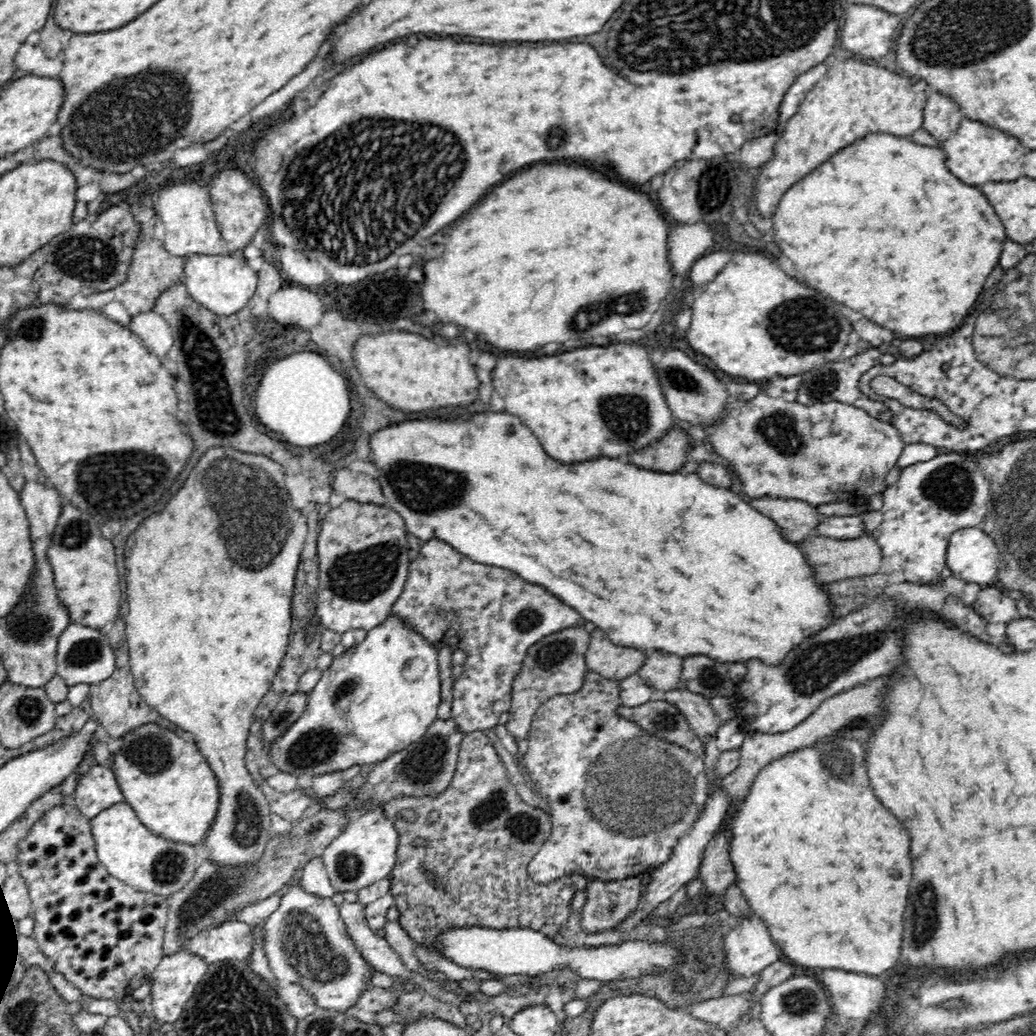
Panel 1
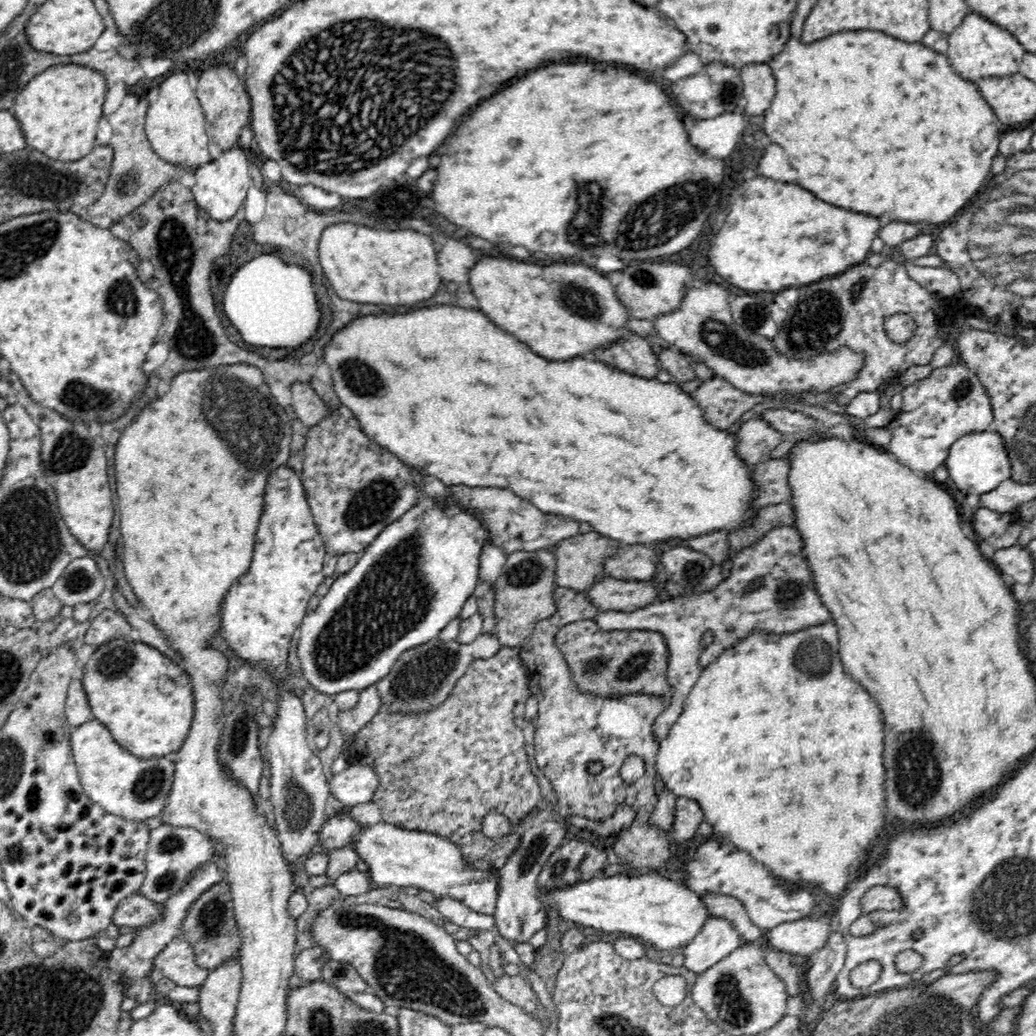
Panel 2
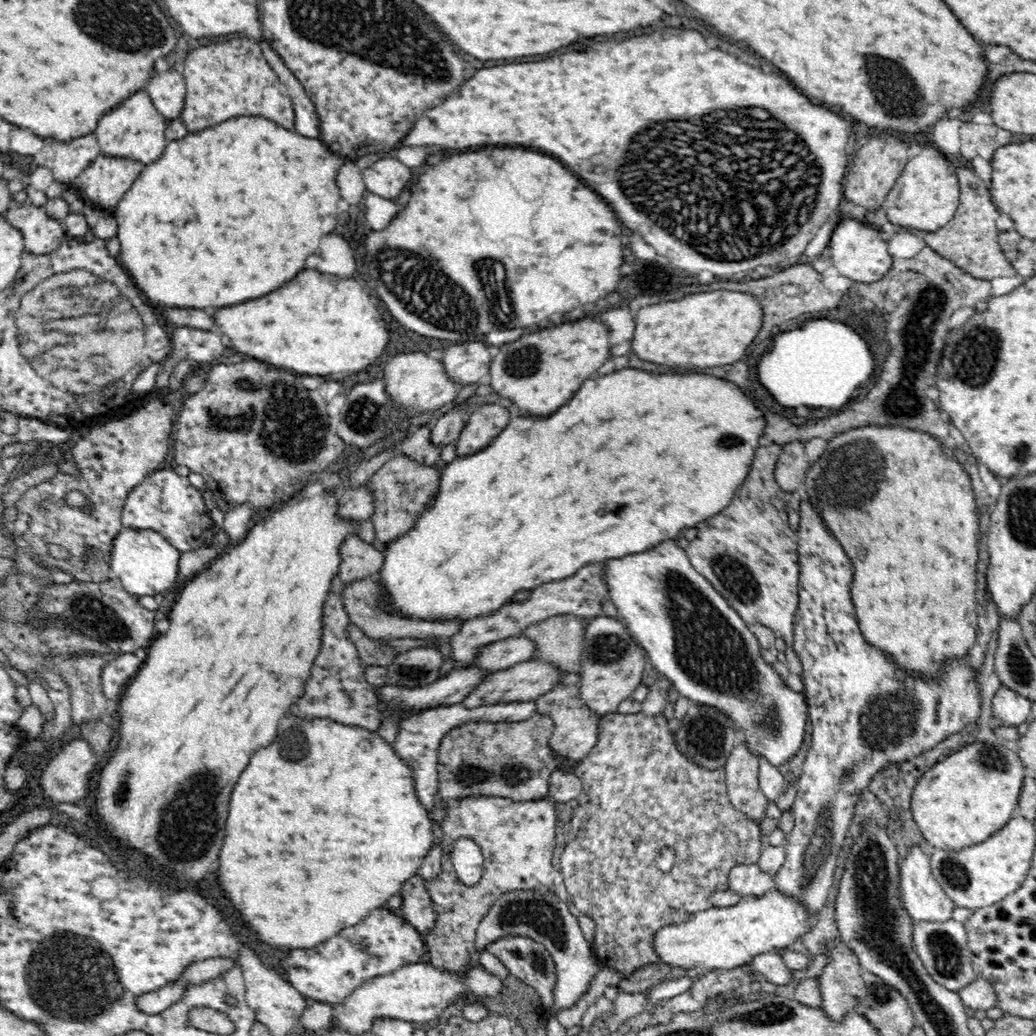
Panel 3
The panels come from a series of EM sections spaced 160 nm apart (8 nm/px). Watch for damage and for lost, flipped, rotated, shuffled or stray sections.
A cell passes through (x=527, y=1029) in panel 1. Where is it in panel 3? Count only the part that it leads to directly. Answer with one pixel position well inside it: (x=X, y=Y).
(x=539, y=913)

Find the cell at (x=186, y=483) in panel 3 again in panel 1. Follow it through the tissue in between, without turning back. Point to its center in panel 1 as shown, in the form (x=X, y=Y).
(x=932, y=500)

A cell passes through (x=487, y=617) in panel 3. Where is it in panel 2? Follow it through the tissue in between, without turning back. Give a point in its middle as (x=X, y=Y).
(x=516, y=525)

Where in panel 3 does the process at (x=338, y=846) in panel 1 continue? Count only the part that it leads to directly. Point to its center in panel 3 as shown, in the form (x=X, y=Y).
(x=746, y=880)

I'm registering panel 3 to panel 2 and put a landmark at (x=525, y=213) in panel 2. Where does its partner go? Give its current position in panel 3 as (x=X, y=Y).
(x=549, y=296)

